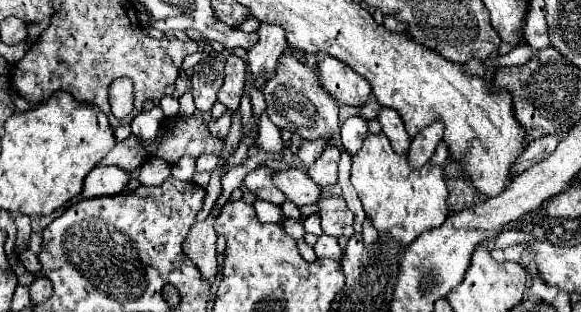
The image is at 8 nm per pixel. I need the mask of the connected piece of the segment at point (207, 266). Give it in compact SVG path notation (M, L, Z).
M213 206L207 220L191 226L185 242L183 242L183 254L199 266L203 276L213 282L217 274L217 256L215 256L215 242L217 232L213 228L213 222L217 218L217 206Z

